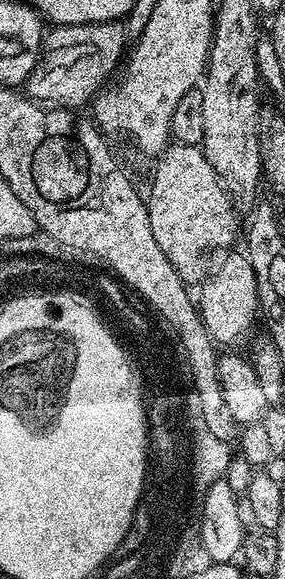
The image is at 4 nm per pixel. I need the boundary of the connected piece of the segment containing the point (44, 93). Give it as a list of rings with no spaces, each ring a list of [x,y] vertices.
[[[118,20],[113,22],[89,22],[88,24],[76,24],[75,26],[54,26],[47,29],[42,39],[42,52],[38,63],[26,77],[25,93],[36,102],[49,104],[54,108],[77,111],[82,108],[78,106],[84,105],[86,101],[87,105],[111,81],[116,67],[123,61],[124,50],[122,54],[122,48],[125,44],[128,44],[126,28]]]

